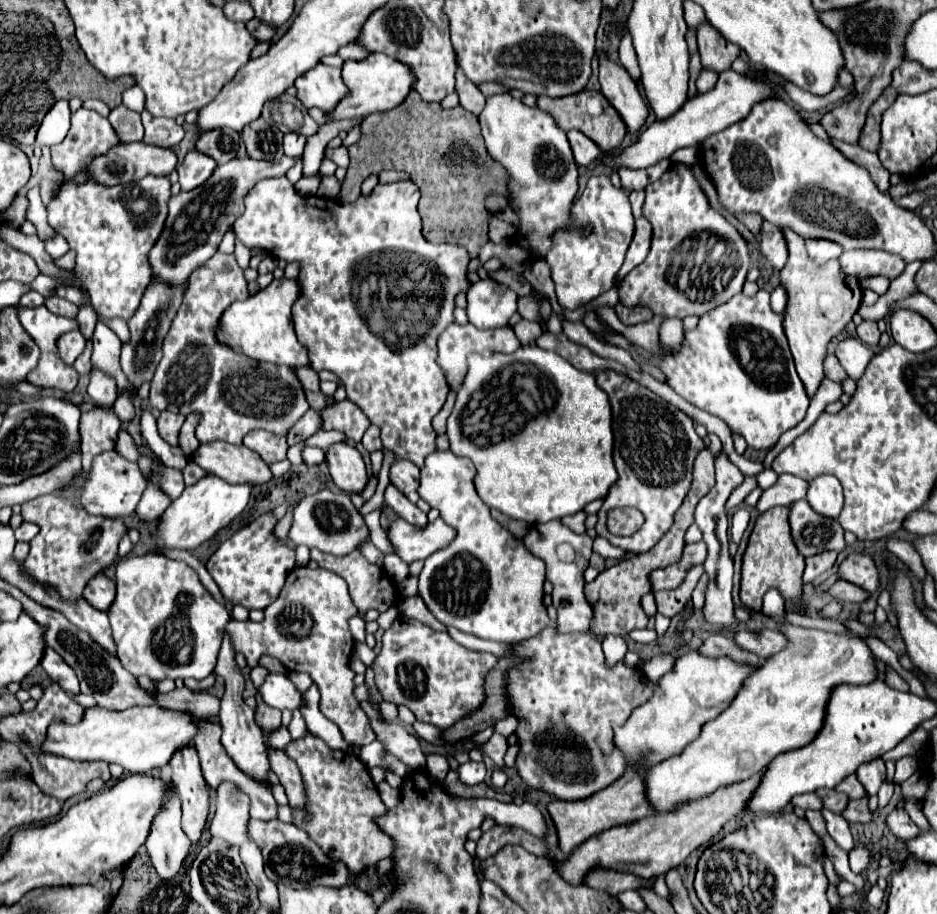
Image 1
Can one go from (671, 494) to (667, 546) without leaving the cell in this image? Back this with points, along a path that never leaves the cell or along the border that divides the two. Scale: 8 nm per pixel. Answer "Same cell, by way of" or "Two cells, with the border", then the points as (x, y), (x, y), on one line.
Two cells, with the border (628, 555), (632, 556), (647, 552), (671, 529), (675, 514), (679, 511), (681, 504), (685, 501), (691, 489), (696, 457), (706, 447)

